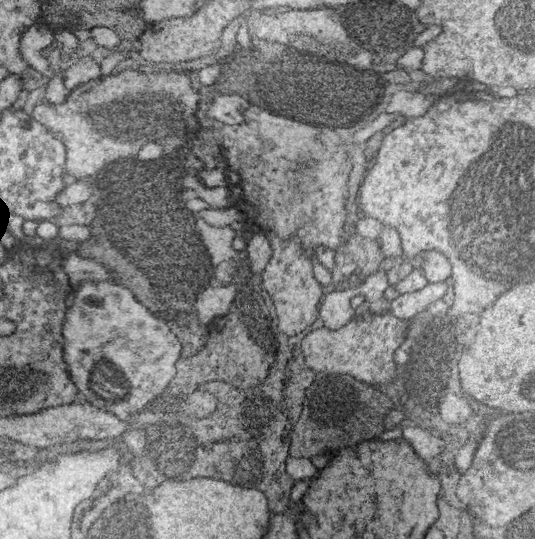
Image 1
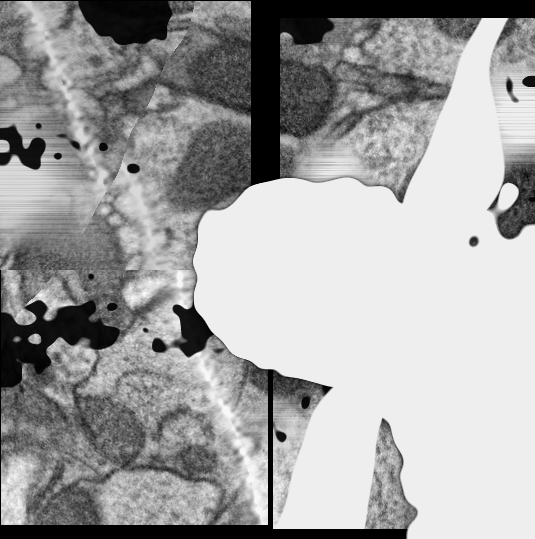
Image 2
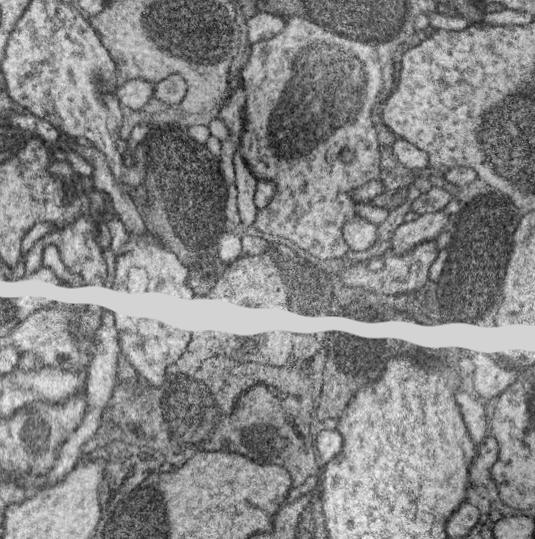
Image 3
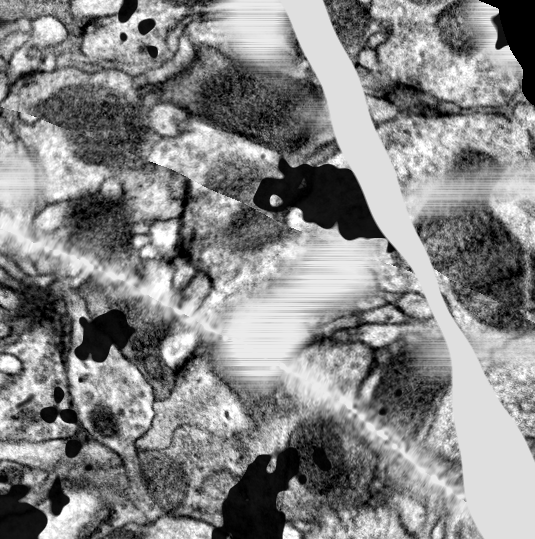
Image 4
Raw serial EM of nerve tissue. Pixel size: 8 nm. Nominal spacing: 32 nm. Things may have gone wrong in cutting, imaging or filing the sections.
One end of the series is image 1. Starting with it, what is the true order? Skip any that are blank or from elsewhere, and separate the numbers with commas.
1, 4, 2, 3

